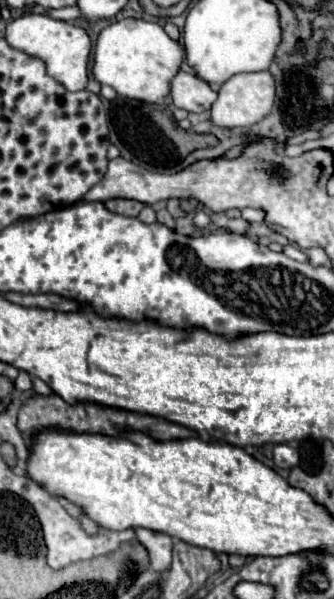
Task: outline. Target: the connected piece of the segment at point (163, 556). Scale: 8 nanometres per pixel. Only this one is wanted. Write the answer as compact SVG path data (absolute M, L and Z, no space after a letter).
M138 528L136 530L136 538L146 546L148 554L150 554L152 570L156 570L156 572L170 570L174 538L170 538L168 534L162 534L162 532L146 530L146 528Z

